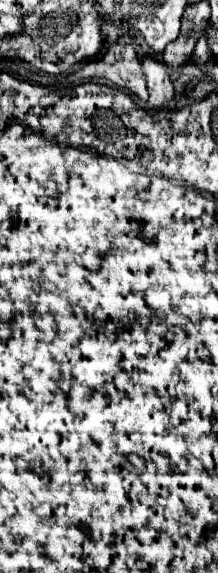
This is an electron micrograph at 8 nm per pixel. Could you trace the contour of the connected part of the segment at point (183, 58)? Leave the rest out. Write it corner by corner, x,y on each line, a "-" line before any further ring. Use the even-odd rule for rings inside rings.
177,39
173,43
169,43
163,51
163,61
167,67
171,69
181,69
183,65
189,63
191,55
193,55
193,49
195,49
195,41
183,41
183,39

